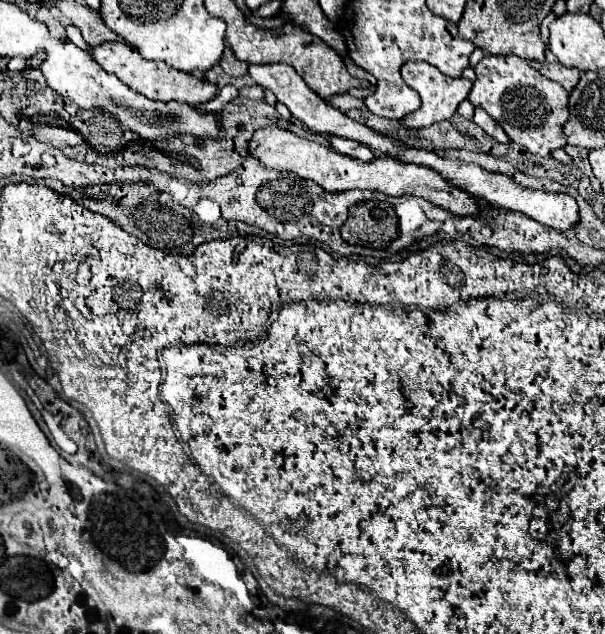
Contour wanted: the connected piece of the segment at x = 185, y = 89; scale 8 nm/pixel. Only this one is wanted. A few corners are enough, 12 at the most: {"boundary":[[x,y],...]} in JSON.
{"boundary":[[125,42],[88,45],[87,48],[107,72],[153,100],[203,104],[217,86],[145,60]]}

